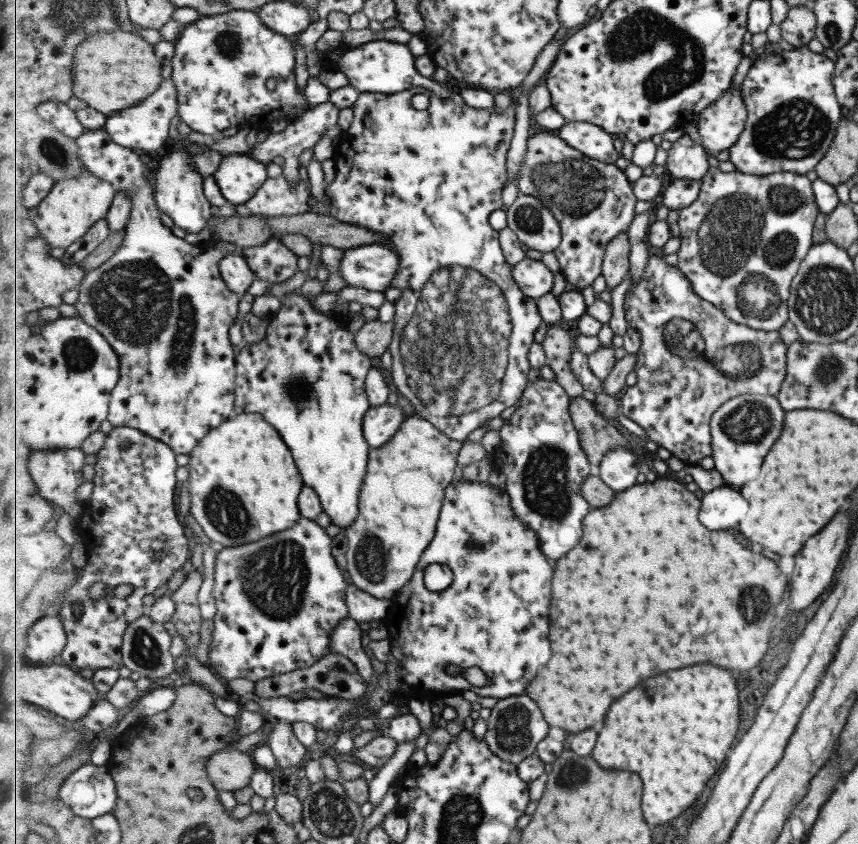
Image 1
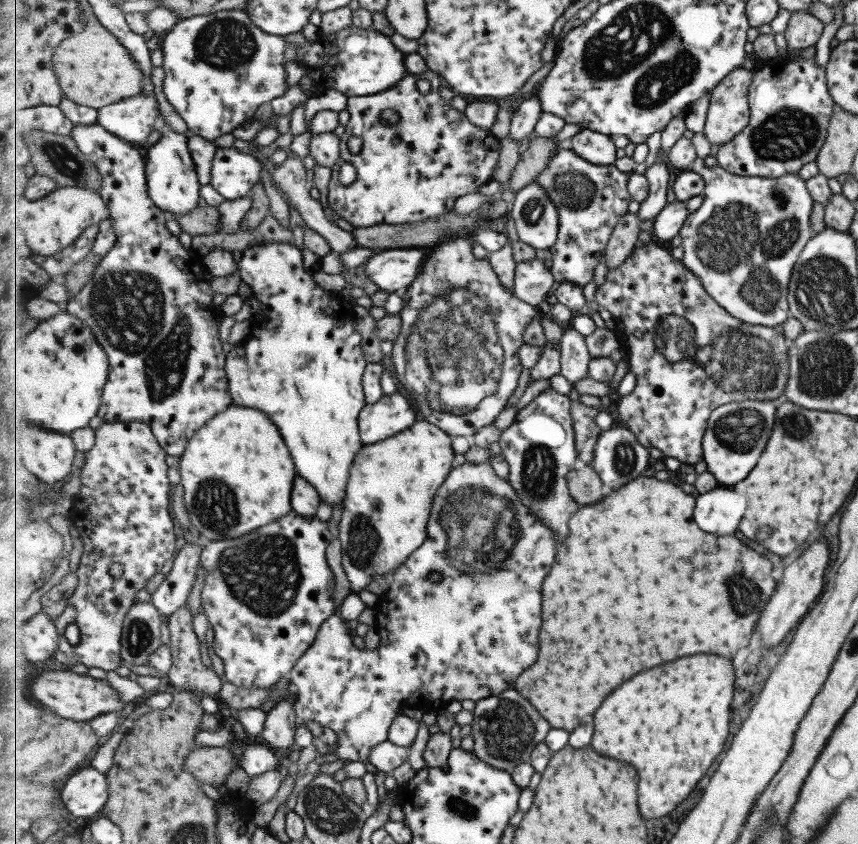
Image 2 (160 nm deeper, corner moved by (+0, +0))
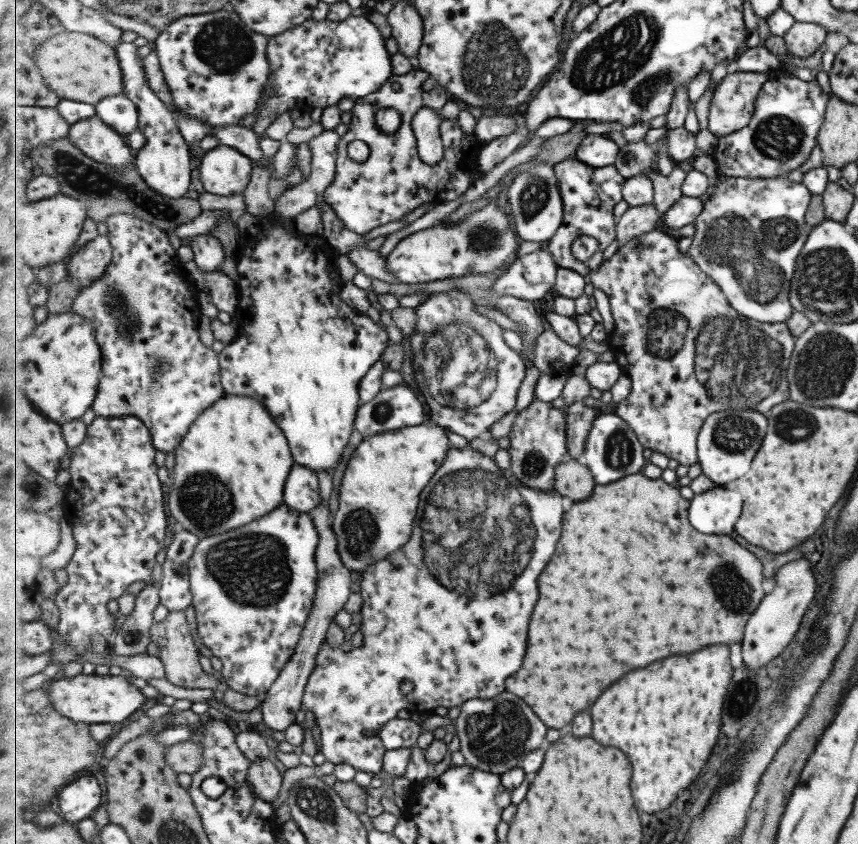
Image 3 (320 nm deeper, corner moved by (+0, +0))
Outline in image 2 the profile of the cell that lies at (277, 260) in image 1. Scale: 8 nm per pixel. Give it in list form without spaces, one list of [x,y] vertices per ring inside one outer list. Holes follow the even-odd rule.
[[[291,243],[247,247],[242,251],[239,272],[261,308],[253,318],[250,338],[228,352],[226,370],[233,403],[265,411],[277,426],[281,426],[298,476],[316,486],[323,500],[331,506],[343,504],[353,461],[365,446],[359,427],[360,412],[368,405],[364,391],[368,363],[361,346],[363,338],[355,330],[357,314],[353,303],[343,299],[341,292],[321,288],[313,272],[305,269],[301,249]]]

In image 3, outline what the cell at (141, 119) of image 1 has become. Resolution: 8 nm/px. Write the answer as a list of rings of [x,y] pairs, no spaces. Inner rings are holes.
[[[124,94],[108,96],[98,102],[96,116],[126,136],[139,129],[139,107]]]

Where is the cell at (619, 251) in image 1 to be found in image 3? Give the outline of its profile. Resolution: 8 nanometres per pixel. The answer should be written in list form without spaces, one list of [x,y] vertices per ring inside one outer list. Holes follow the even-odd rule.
[[[655,205],[629,206],[616,226],[619,249],[634,238],[655,230],[661,219],[663,216]]]

